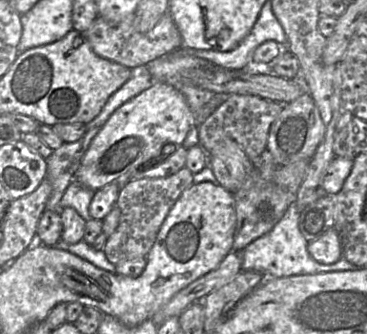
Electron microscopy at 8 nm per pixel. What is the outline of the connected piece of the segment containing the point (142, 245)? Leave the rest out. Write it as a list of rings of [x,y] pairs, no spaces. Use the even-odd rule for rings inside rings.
[[[184,166],[168,177],[139,178],[124,185],[115,203],[120,209],[119,224],[103,247],[108,261],[117,265],[140,257],[146,258],[169,211],[183,191],[193,183],[193,173]]]

